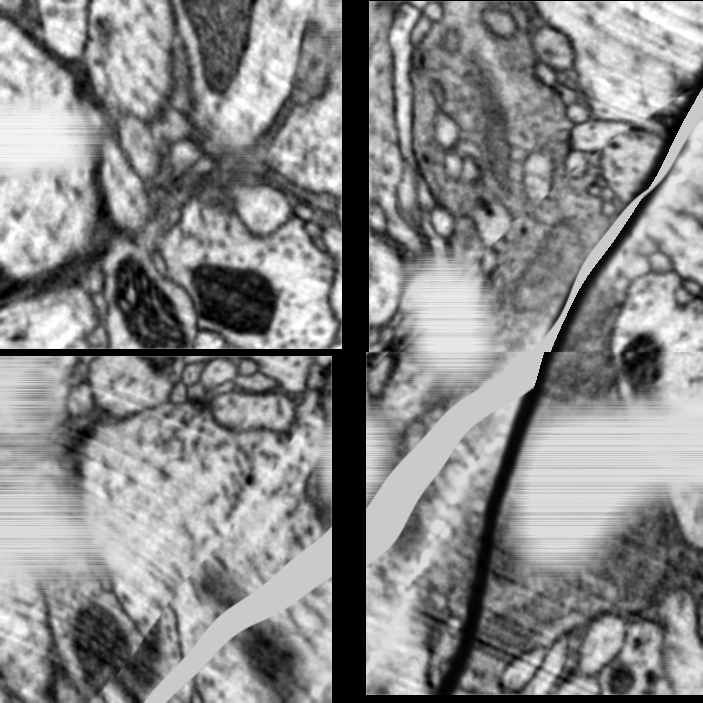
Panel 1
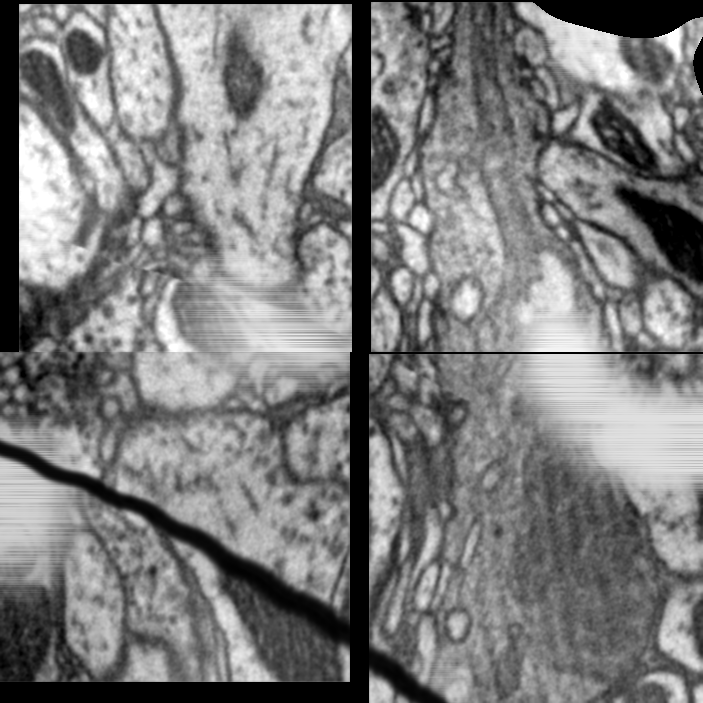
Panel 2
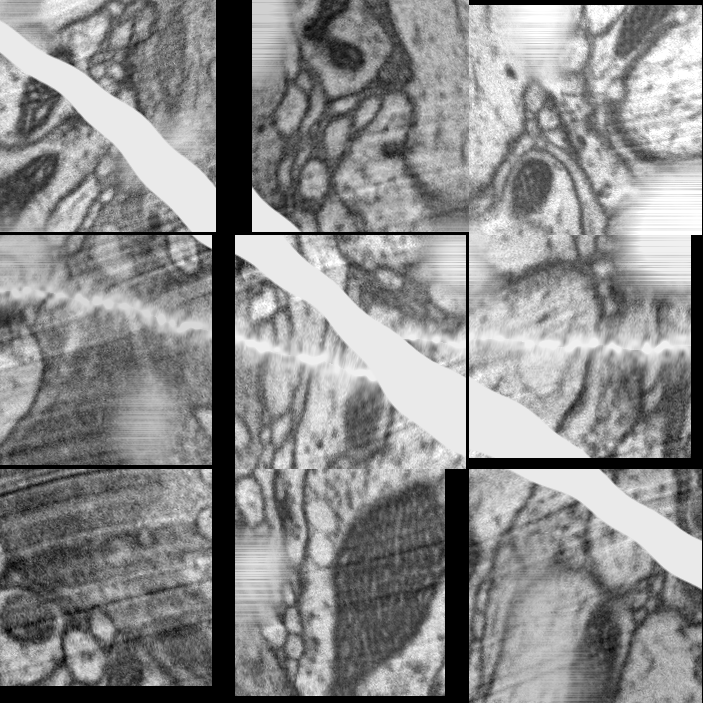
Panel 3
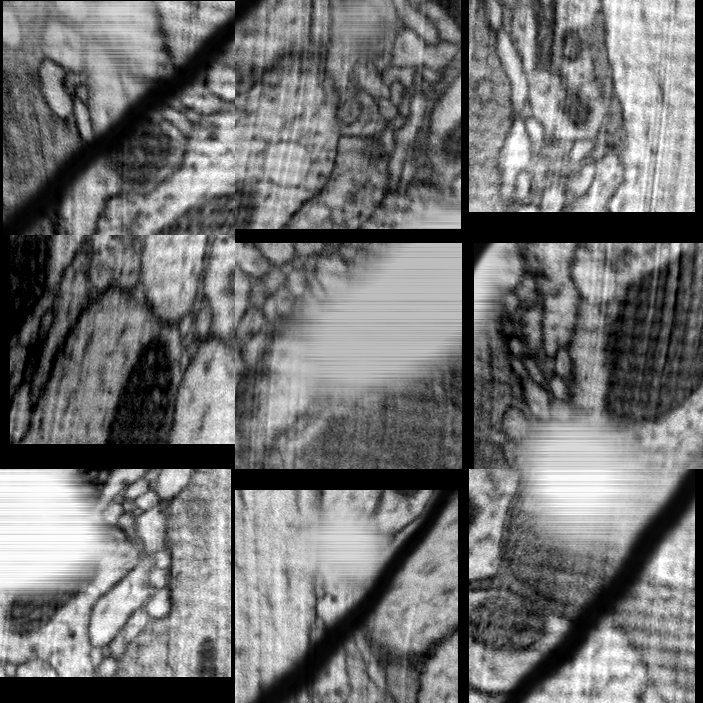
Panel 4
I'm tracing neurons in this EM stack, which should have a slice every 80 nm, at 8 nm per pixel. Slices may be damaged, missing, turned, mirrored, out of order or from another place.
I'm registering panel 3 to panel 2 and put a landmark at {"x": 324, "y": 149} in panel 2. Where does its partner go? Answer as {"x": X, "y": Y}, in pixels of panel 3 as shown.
{"x": 391, "y": 20}

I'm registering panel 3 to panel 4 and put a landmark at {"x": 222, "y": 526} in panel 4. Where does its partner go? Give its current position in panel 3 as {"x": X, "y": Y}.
{"x": 193, "y": 61}

